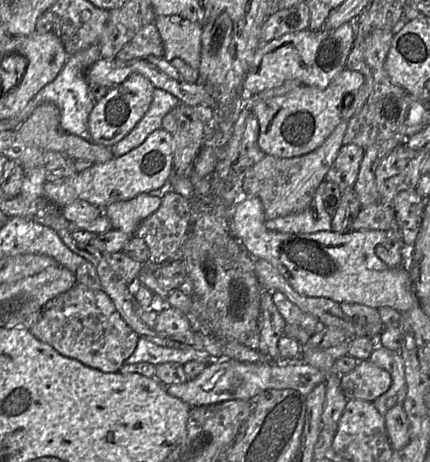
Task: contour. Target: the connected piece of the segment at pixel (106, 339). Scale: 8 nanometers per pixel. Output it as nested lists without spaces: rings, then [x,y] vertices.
[[[75,285],[56,298],[53,306],[41,312],[40,320],[29,331],[61,355],[105,373],[119,371],[136,349],[140,338],[102,289],[92,290],[84,285]]]

